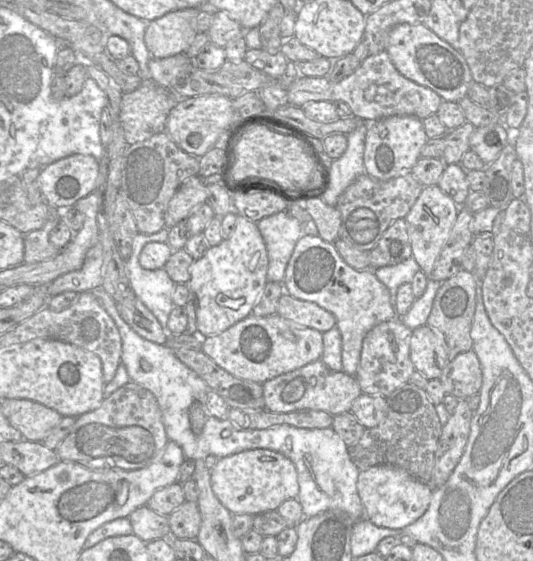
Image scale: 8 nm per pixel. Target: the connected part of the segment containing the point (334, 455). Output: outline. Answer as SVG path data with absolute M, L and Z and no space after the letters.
M102 288L90 291L115 322L122 340L121 363L124 364L130 380L152 392L162 413L162 420L169 441L175 442L183 451L185 459L197 460L213 455L223 458L252 449L269 449L283 454L294 464L297 471L300 502L304 518L312 518L328 510L346 512L355 521L364 518L364 507L357 492L357 478L360 470L351 461L347 445L331 428L306 429L290 425L278 425L267 429L240 429L228 419L205 416L200 435L192 432L189 407L194 401L205 406L209 387L175 355L174 350L151 342L138 335L120 316L117 302Z

